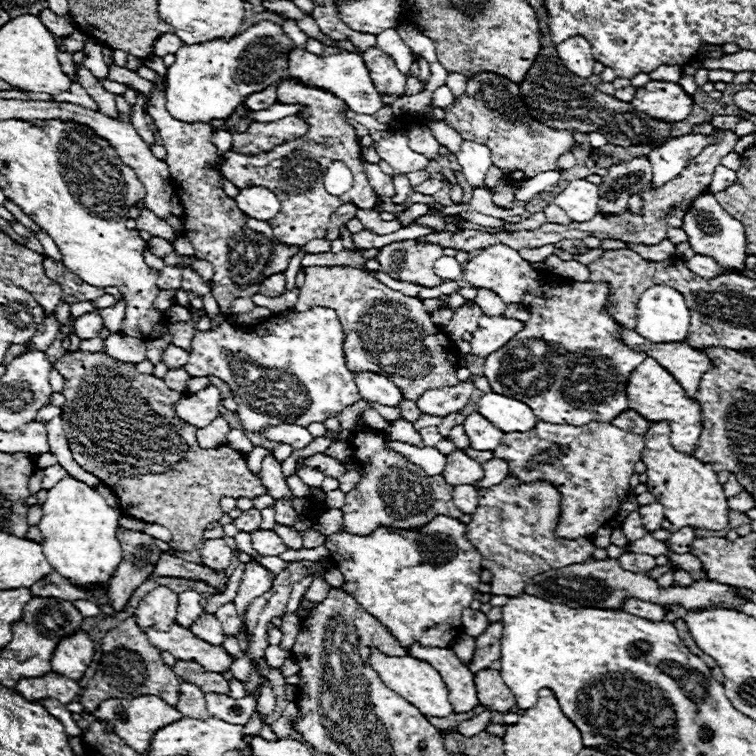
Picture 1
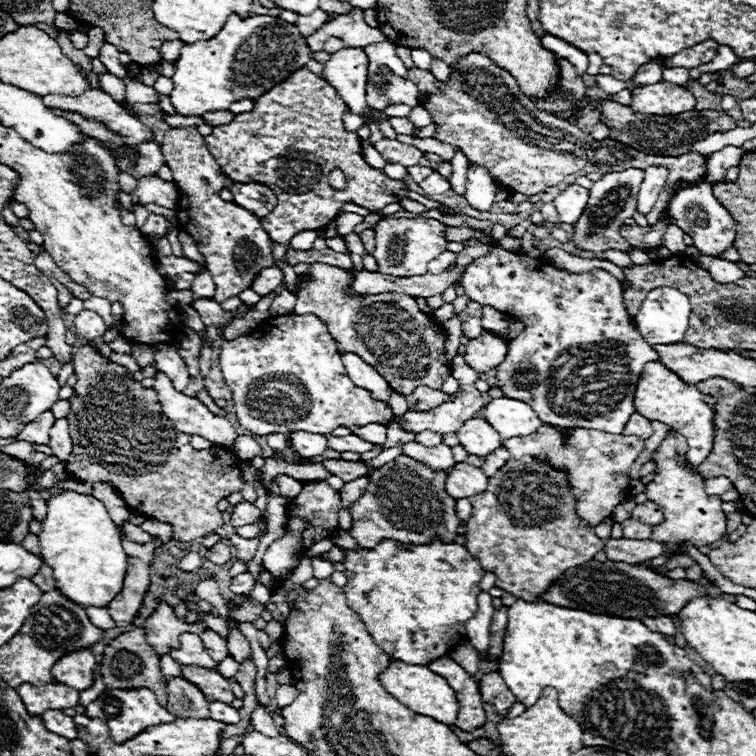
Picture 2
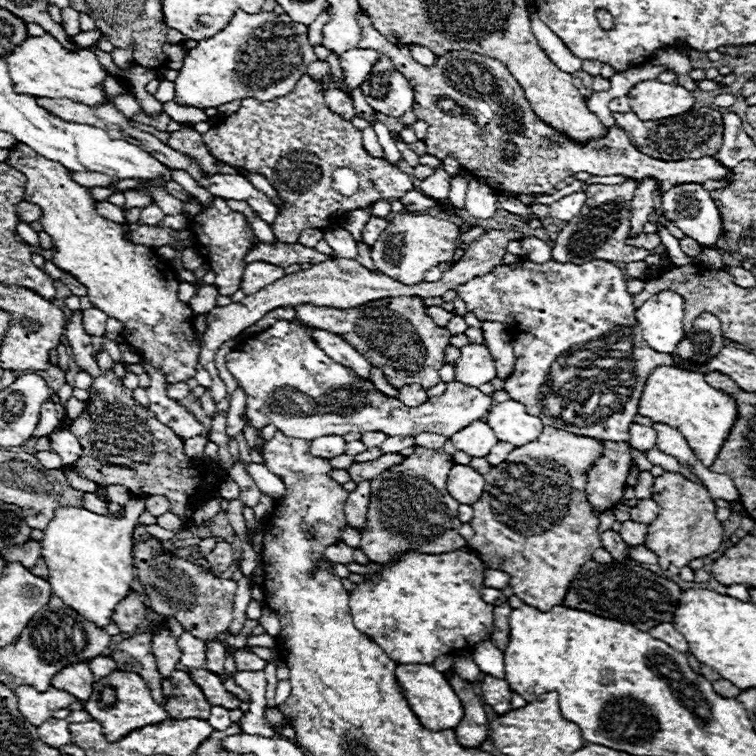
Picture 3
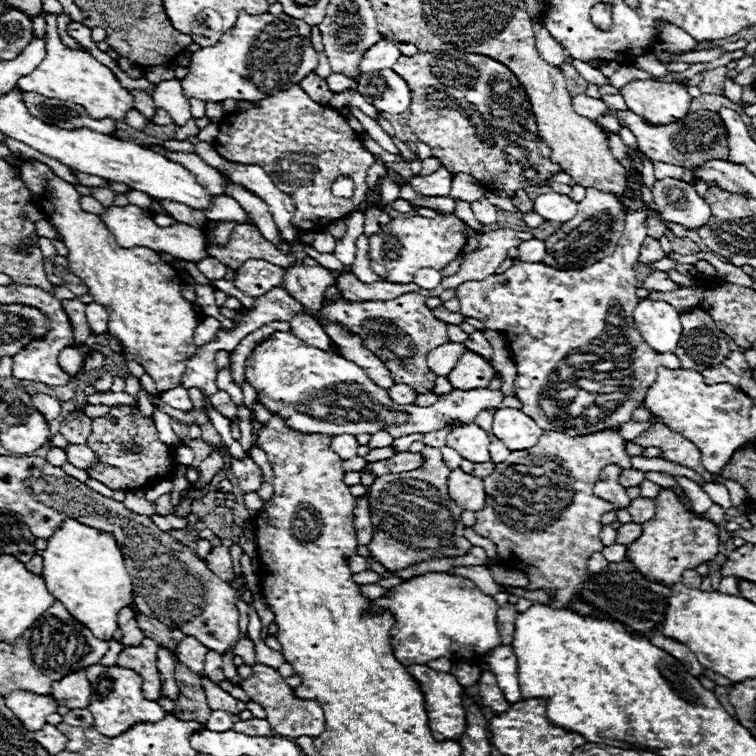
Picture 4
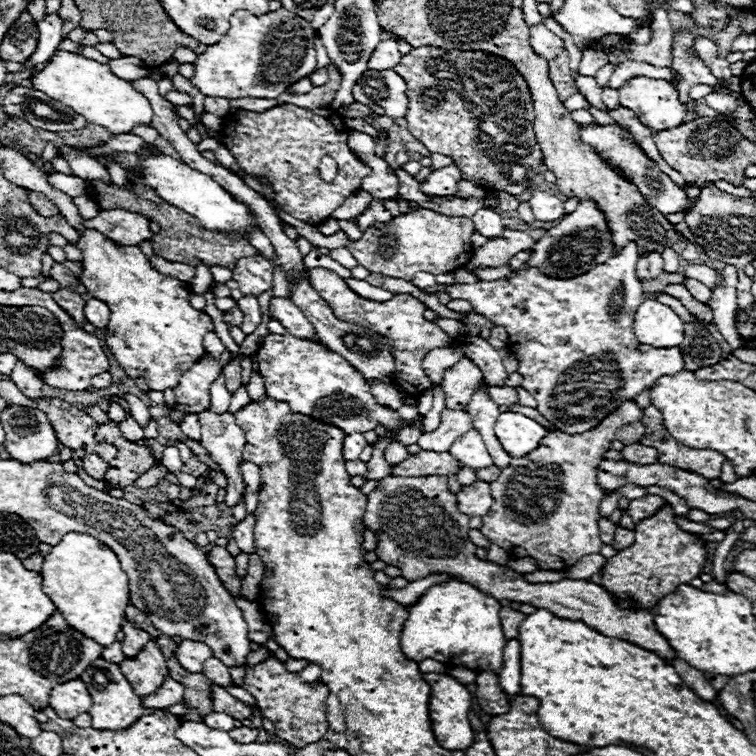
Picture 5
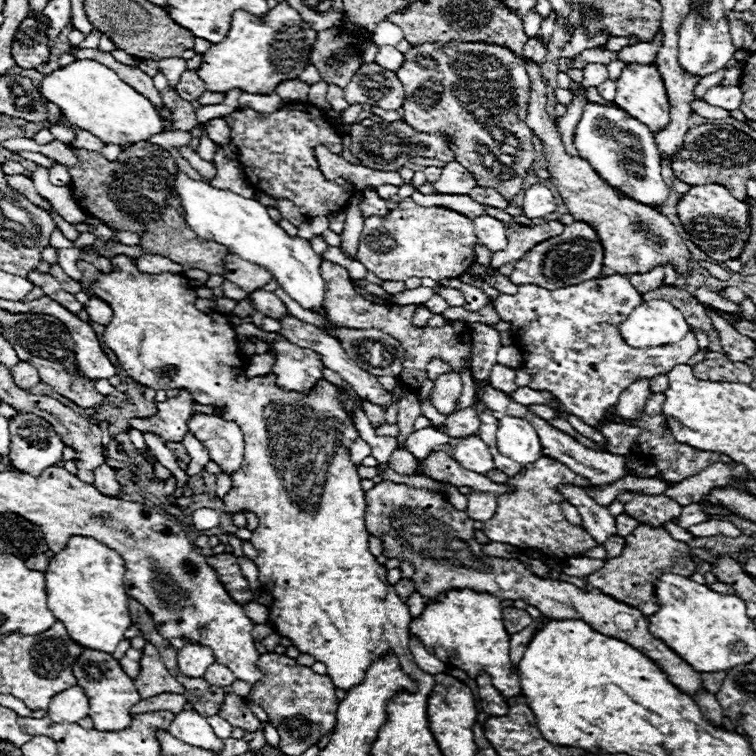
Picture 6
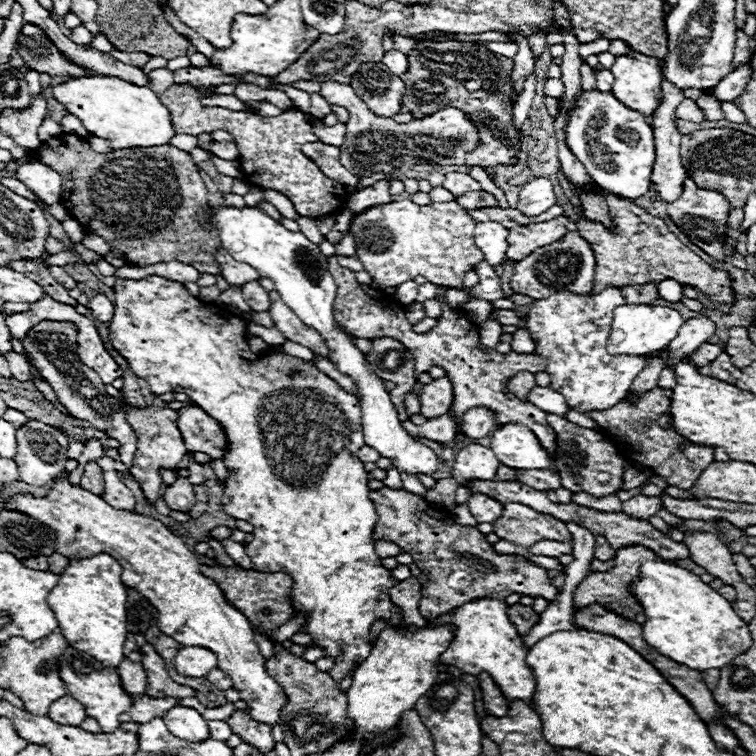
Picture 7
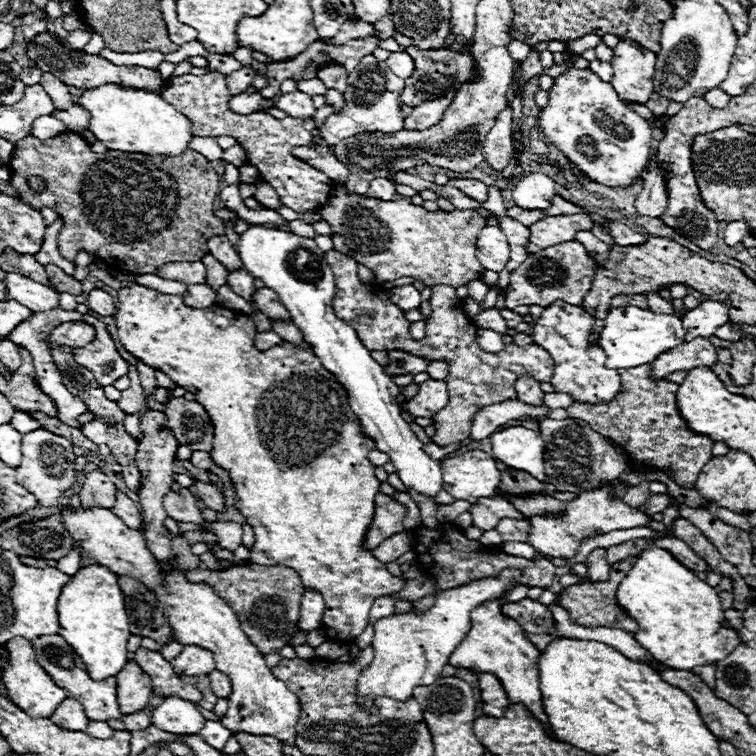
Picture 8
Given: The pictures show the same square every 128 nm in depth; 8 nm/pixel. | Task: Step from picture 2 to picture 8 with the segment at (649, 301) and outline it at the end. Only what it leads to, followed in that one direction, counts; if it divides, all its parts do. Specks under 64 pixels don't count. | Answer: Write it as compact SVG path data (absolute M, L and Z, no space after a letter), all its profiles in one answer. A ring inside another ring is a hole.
M618 306L608 312L604 318L600 338L610 368L634 368L642 364L650 364L658 354L678 346L684 342L682 320L674 314L656 314L650 310L642 310L638 306Z

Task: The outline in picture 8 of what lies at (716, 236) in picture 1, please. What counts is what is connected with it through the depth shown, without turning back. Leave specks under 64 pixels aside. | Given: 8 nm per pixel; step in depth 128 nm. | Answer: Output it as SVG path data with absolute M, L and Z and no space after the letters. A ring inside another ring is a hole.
M590 68L566 70L562 76L556 78L554 88L548 94L550 102L540 112L540 128L544 130L544 136L552 144L556 144L556 148L562 150L564 156L572 160L578 168L582 168L582 172L592 180L604 186L632 186L644 170L652 150L652 126L648 124L648 120L644 120L622 100L618 100L618 94L614 92L612 84L602 82Z

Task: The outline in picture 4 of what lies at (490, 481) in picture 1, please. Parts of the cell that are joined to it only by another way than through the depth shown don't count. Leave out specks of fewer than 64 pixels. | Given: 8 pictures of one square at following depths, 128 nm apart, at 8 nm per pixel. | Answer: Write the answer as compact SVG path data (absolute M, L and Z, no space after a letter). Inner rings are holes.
M490 434L490 440L492 440L492 444L490 444L490 458L492 458L492 462L494 462L494 464L504 462L504 460L508 458L510 450L506 448L506 444L498 442L498 440L496 440L492 434Z

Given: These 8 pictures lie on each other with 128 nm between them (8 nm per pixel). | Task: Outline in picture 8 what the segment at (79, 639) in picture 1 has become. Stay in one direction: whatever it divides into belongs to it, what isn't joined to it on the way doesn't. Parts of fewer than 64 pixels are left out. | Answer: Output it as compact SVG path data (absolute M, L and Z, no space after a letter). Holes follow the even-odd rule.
M66 698L66 700L62 700L62 704L54 710L54 714L50 716L50 720L54 722L54 724L58 724L58 726L62 726L62 728L66 728L66 730L84 730L86 726L88 726L88 718L86 718L86 714L84 714L84 708L76 702L76 700L72 700L72 698Z

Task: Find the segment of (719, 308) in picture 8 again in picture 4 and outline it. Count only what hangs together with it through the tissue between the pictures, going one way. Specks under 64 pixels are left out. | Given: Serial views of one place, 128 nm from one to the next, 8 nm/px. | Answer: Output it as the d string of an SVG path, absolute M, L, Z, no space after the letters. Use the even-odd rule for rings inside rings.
M636 194L630 202L624 234L614 256L582 270L556 270L542 262L518 262L504 274L494 274L486 280L470 280L456 288L460 314L480 320L486 328L504 332L506 340L510 340L510 350L518 368L514 396L522 402L522 412L534 418L540 428L568 436L594 434L608 428L620 430L622 424L630 422L632 410L642 406L646 390L656 380L656 370L660 366L680 368L680 360L672 352L654 352L642 340L632 320L632 312L638 304L634 292L634 264L638 262L646 230L646 208L642 194ZM570 354L588 354L592 358L576 364L582 376L584 364L592 368L598 366L602 372L614 370L610 380L592 380L600 396L586 414L570 414L566 408L566 388L570 388L570 382L576 384L576 380L574 364L560 364L560 360Z

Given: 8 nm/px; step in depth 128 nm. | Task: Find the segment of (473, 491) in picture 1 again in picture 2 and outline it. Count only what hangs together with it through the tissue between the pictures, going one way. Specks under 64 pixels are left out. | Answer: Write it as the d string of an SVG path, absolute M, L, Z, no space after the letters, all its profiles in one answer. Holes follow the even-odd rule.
M458 498L456 512L458 512L458 518L466 522L470 518L470 512L472 512L472 498Z

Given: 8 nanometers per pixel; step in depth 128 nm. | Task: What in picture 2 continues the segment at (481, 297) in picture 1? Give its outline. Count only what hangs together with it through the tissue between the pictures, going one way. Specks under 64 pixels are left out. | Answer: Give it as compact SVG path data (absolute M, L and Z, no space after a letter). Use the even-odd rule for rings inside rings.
M482 306L482 326L486 330L498 332L498 334L508 334L508 320L506 314L492 308L492 306Z

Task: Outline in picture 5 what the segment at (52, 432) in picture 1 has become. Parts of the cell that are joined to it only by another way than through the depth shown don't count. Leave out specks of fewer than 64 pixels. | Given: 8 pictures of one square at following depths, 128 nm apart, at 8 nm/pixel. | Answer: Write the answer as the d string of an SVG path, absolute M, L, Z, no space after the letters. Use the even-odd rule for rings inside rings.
M88 454L82 458L82 468L86 474L90 474L98 480L104 480L104 472L108 470L108 464L102 458L98 458L96 454Z

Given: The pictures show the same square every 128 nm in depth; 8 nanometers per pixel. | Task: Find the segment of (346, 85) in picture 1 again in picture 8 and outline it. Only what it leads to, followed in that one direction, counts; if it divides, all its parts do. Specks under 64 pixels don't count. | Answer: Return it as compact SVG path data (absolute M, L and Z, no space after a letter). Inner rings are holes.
M392 52L390 58L386 60L386 64L396 76L402 76L402 78L412 76L412 72L414 72L414 60L406 52Z

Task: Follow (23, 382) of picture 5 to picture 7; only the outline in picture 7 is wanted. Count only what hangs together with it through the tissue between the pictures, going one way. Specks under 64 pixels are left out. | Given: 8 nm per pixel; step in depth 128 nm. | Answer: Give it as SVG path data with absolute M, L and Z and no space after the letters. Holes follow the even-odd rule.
M12 352L10 356L6 356L8 364L10 364L10 370L12 370L12 376L20 382L30 382L32 380L32 372L30 372L30 364L24 360L22 354L16 354Z

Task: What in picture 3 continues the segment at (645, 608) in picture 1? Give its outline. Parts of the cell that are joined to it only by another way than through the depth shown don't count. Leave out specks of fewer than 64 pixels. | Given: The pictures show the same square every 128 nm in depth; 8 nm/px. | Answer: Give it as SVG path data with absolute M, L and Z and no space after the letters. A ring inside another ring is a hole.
M664 622L664 624L658 624L658 626L654 626L654 628L650 628L648 630L650 632L650 636L654 636L654 638L660 638L660 640L664 640L666 644L670 644L672 648L678 648L680 652L688 652L688 642L684 640L684 636L670 624L670 622Z

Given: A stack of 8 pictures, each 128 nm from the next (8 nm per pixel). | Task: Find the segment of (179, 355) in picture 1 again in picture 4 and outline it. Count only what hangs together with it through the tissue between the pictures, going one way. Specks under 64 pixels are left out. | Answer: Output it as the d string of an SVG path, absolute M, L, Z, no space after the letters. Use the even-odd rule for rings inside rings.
M182 386L164 392L164 394L162 394L162 402L164 402L166 406L178 408L178 410L192 410L192 402L190 402L190 398L188 398L188 390L182 388Z

